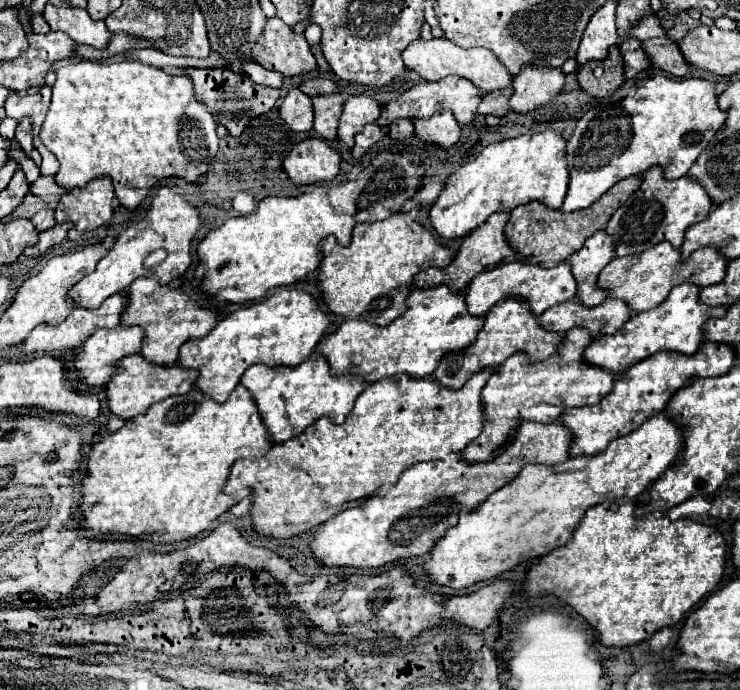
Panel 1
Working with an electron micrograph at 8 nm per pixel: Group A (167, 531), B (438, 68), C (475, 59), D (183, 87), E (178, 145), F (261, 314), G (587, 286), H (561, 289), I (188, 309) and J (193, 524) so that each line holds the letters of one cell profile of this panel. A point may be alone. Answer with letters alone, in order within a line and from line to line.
A J
B C
D E
F
G
H
I

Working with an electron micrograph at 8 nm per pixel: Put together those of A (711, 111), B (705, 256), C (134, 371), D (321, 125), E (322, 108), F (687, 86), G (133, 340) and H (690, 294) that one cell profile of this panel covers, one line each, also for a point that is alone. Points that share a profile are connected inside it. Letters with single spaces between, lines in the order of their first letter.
A F
B
C
D E
G
H

